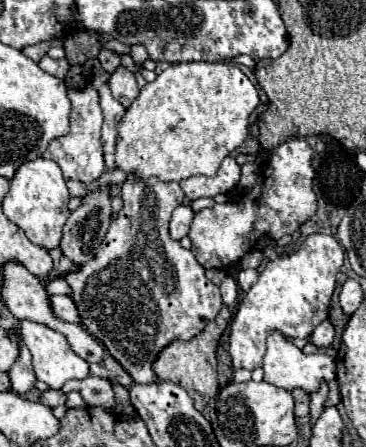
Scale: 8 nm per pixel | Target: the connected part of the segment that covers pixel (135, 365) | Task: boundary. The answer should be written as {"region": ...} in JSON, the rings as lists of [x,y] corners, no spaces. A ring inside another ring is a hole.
{"region":[[[156,177],[146,181],[124,181],[120,197],[124,199],[122,211],[112,219],[104,241],[100,243],[92,261],[78,265],[76,271],[64,275],[70,285],[70,297],[80,313],[84,329],[104,343],[108,353],[130,373],[134,383],[158,381],[152,365],[158,353],[172,341],[190,341],[216,317],[222,307],[220,289],[206,277],[206,269],[196,261],[190,249],[174,241],[168,233],[172,211],[184,203],[184,191],[178,183],[164,183]]]}

